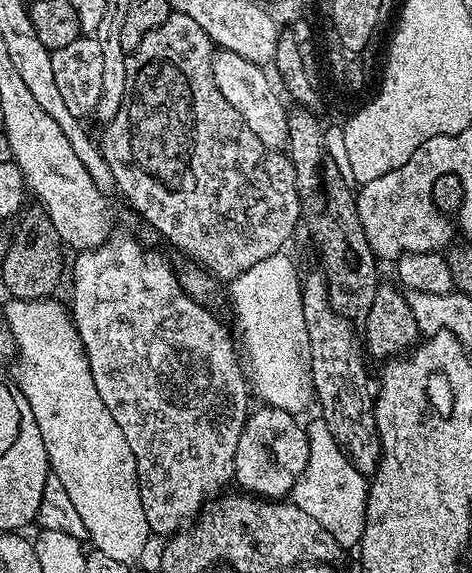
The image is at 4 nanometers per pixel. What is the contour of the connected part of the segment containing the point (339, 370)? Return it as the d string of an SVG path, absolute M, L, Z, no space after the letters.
M315 270L315 272L311 272L308 275L305 274L304 278L302 279L302 306L303 306L303 320L306 326L306 332L308 334L308 342L307 342L307 359L308 359L308 371L309 371L309 381L312 385L312 391L318 406L321 408L319 411L320 417L323 419L323 422L329 428L330 432L333 434L334 439L337 440L339 446L344 447L344 450L347 453L347 458L354 464L354 467L357 468L359 472L361 472L364 477L372 477L375 473L376 468L379 466L380 456L382 454L382 450L380 448L380 436L377 432L376 426L376 418L375 418L375 411L374 411L374 393L371 387L369 388L369 380L367 378L367 370L365 368L365 364L363 362L363 358L361 356L361 352L363 353L361 342L359 342L355 336L355 332L352 328L354 326L350 319L342 317L337 311L333 308L332 304L329 303L328 298L328 286L327 286L327 279L322 274L322 271Z

